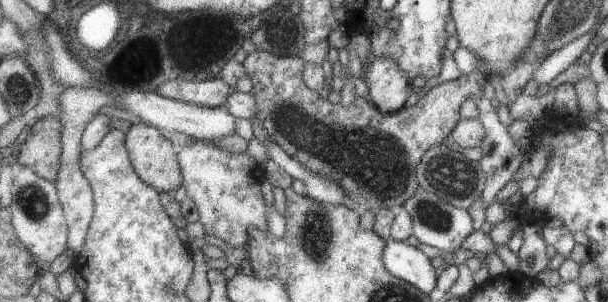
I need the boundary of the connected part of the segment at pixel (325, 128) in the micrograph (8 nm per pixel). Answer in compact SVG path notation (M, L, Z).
M256 50L243 61L246 76L253 84L257 111L255 117L260 120L263 130L284 154L293 158L310 172L325 179L336 181L342 192L352 202L366 206L373 213L382 208L396 210L402 207L419 186L416 178L416 165L420 157L430 147L438 146L448 138L453 126L459 121L459 108L466 97L480 97L480 85L487 77L477 69L461 75L451 81L434 85L424 96L418 96L414 106L402 107L394 112L383 113L364 97L357 97L348 105L332 103L310 90L303 81L301 72L305 61L301 55L281 57L266 51Z

